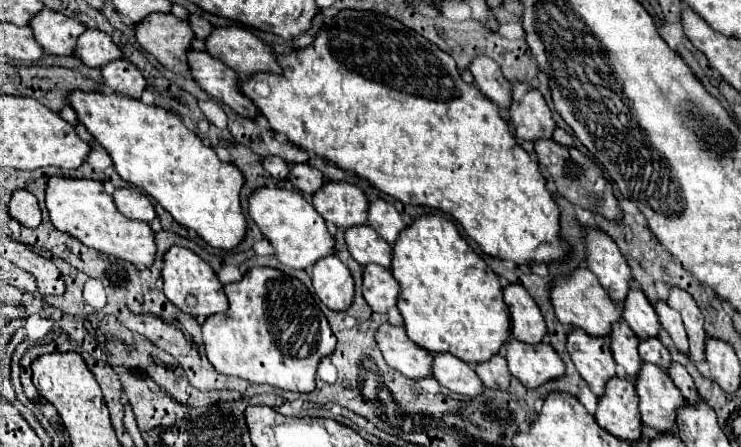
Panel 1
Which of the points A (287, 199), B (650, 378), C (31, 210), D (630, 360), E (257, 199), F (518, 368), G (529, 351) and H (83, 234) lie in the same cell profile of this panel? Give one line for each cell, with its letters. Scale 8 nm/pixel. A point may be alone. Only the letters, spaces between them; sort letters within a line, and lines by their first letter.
A E
B
C
D
F G
H

